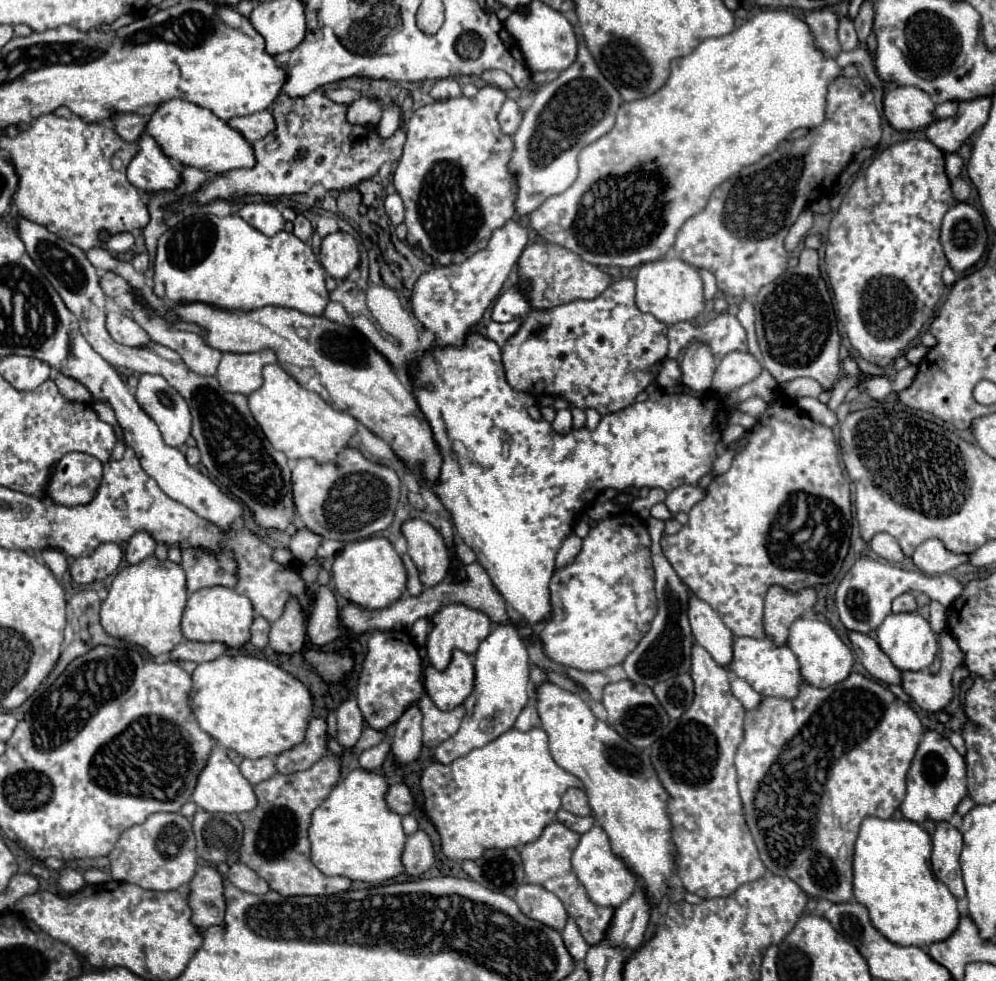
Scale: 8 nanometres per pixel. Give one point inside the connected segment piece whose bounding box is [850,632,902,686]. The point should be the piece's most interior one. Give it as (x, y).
(873, 659)

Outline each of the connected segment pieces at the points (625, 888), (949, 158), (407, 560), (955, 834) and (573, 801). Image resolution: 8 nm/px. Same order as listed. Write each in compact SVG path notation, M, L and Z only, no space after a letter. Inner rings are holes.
M592 826L586 834L580 836L580 842L572 854L572 866L582 886L586 888L590 900L598 906L618 908L622 902L626 902L632 896L638 882L638 876L626 866L626 862L612 852L608 834L600 826Z
M946 154L946 174L950 180L954 180L962 170L962 158L958 154Z
M402 554L402 562L404 562L404 566L406 566L406 572L408 572L408 592L412 594L412 596L418 596L420 592L422 592L422 584L420 584L420 580L418 580L418 572L416 572L416 566L414 566L414 562L412 562L412 558L408 556L408 554Z
M938 822L932 836L932 870L948 886L948 890L962 898L966 894L962 872L960 872L960 852L962 852L962 834L948 822Z
M570 788L566 790L566 794L562 796L562 808L576 814L576 816L588 816L592 814L590 812L590 806L588 806L588 798L586 798L586 792L580 790L580 788Z

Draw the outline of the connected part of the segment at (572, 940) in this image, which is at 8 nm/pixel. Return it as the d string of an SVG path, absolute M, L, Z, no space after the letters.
M568 920L568 924L564 926L564 930L562 930L562 940L564 940L564 946L568 948L572 960L574 960L576 964L580 964L580 962L586 958L588 944L586 944L586 940L582 938L582 934L580 934L580 930L578 930L578 926L576 926L574 920Z

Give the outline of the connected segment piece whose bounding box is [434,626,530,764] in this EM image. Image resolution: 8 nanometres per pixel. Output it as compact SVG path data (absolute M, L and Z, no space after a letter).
M496 626L496 630L480 644L474 668L474 692L464 702L466 716L460 724L460 730L434 750L434 758L442 764L450 764L454 758L468 754L470 750L484 746L486 742L498 738L498 734L510 730L528 702L528 650L514 626Z

